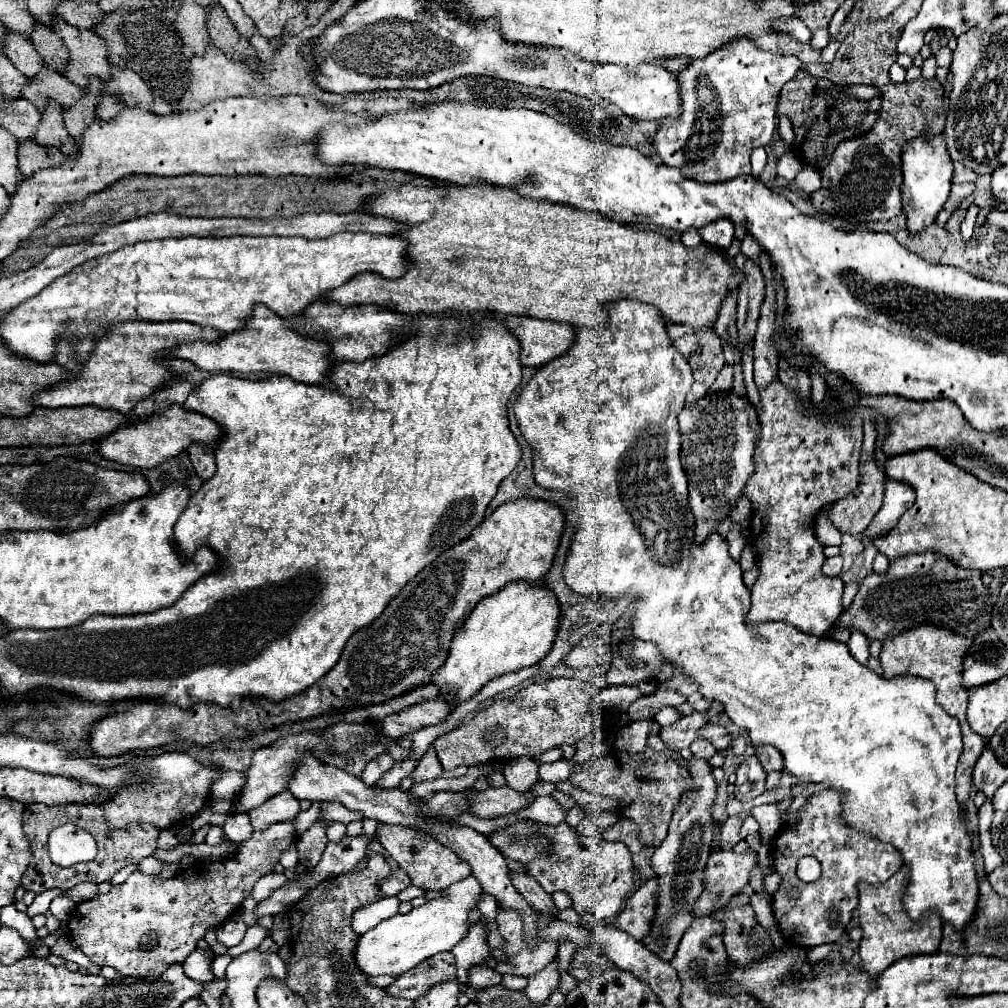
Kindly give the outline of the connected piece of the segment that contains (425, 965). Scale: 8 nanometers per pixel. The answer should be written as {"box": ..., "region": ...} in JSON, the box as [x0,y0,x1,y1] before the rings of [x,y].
{"box":[387,953,457,999],"region":[[[453,953],[433,955],[431,959],[419,963],[419,967],[413,967],[411,971],[399,975],[397,981],[387,987],[387,991],[397,997],[421,999],[435,983],[451,981],[451,979],[457,979]]]}

